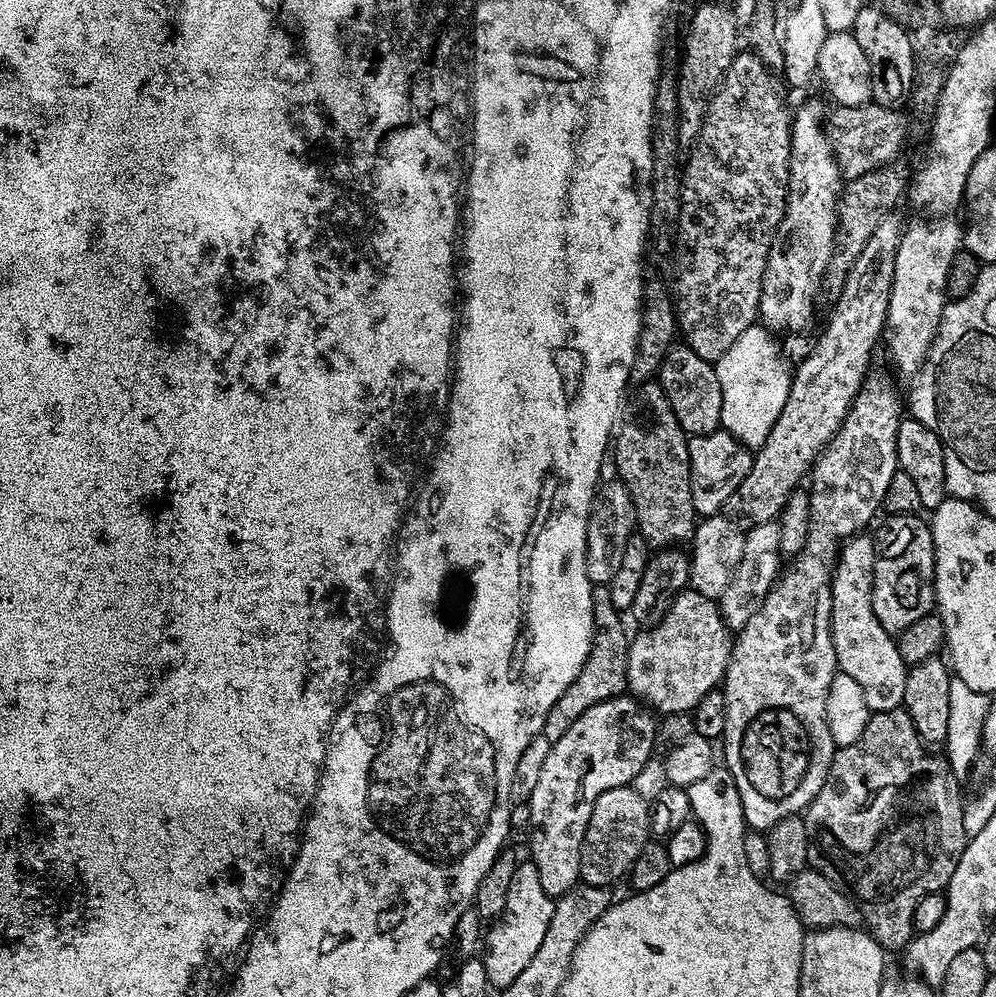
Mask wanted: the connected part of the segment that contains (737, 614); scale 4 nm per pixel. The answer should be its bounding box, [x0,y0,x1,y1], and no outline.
[718,524,784,634]

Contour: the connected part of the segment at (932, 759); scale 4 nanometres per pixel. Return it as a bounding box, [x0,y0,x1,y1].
[806,710,970,954]

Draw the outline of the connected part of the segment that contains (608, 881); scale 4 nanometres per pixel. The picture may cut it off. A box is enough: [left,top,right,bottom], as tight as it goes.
[581,786,652,889]

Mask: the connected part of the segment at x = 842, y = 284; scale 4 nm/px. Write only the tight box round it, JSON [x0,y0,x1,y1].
[823,166,910,302]

